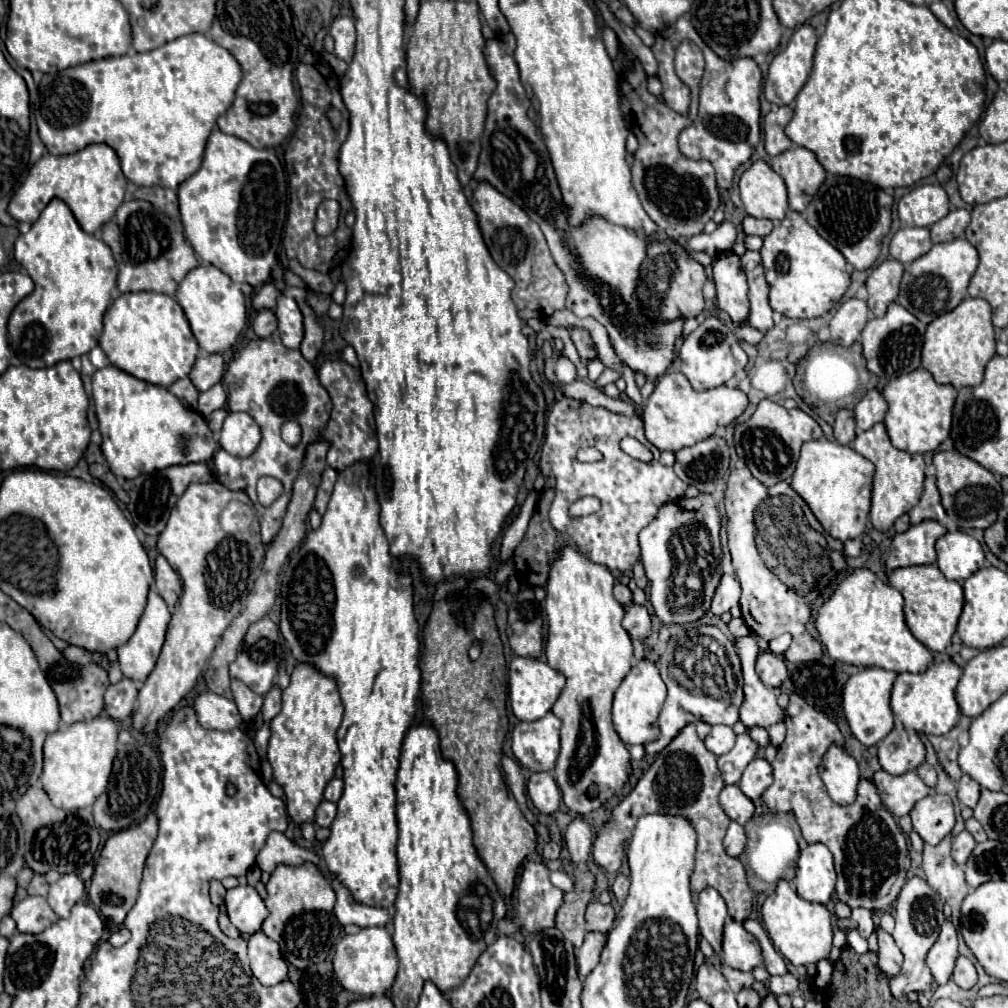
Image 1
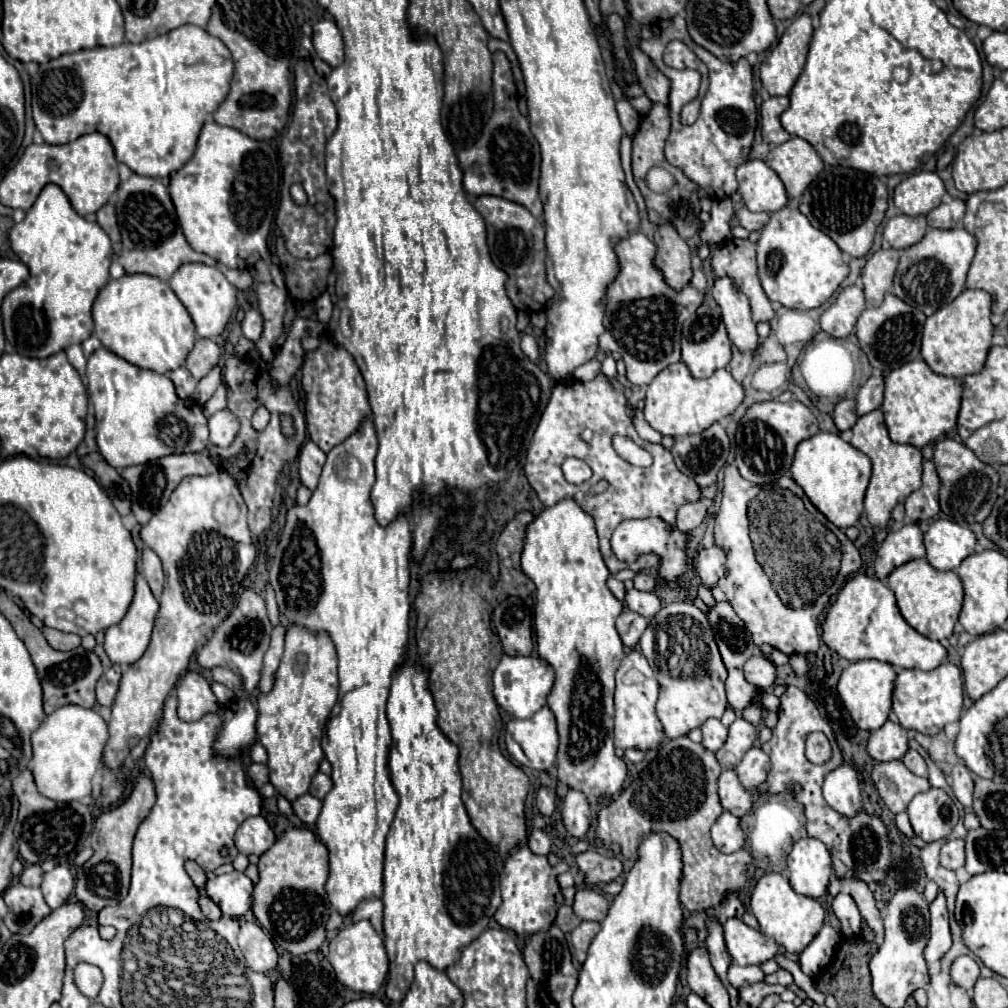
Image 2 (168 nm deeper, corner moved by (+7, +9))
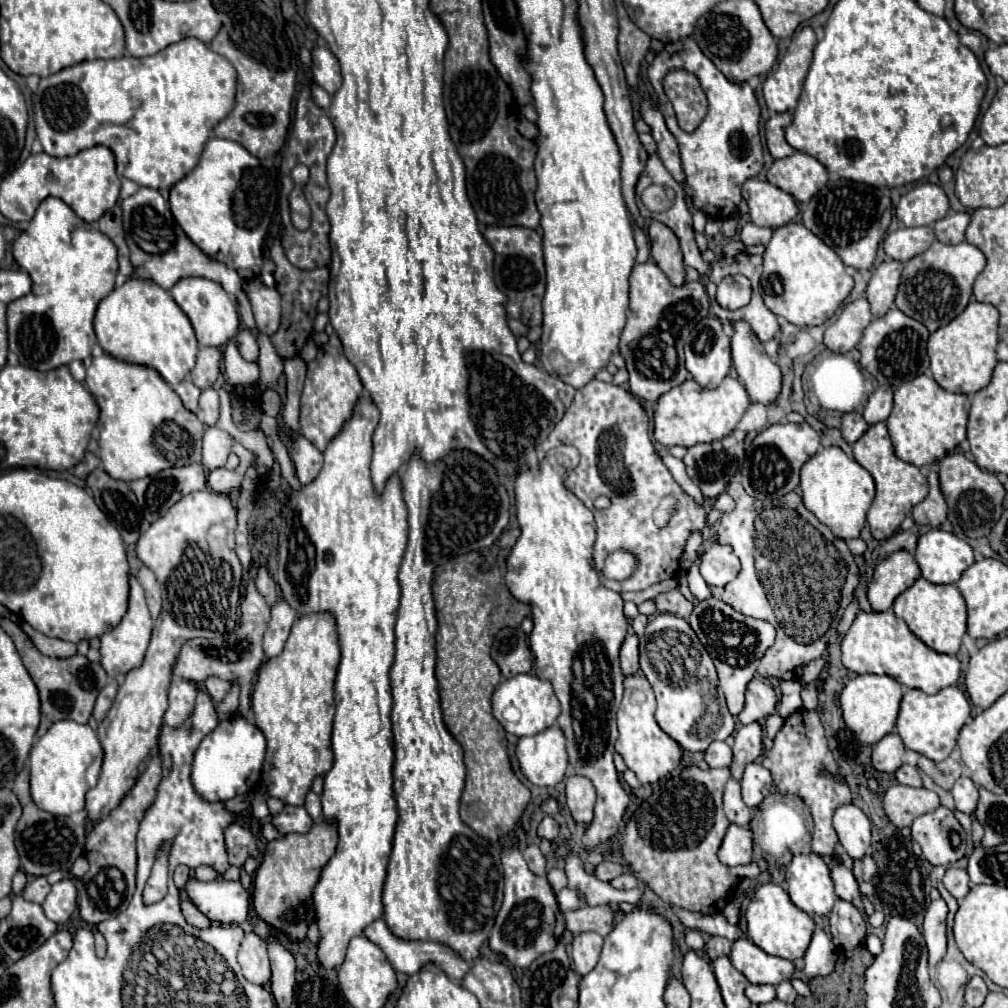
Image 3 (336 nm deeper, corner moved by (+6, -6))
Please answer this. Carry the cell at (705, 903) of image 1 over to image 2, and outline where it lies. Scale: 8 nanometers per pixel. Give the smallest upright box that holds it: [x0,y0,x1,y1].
[705,916,731,984]

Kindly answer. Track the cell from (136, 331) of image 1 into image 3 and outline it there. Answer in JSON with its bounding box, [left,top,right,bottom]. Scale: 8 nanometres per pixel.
[94,277,198,385]

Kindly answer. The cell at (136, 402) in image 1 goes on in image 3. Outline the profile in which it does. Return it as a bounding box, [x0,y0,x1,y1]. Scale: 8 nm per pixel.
[84,353,204,481]

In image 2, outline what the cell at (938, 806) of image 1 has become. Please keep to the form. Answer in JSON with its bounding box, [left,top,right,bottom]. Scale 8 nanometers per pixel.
[907,788,959,842]

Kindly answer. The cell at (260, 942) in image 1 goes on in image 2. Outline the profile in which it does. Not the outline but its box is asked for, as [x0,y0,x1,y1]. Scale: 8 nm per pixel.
[239,922,277,972]

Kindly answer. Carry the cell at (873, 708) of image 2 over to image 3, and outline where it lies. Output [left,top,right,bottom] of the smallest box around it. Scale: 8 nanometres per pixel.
[840,675,902,745]

